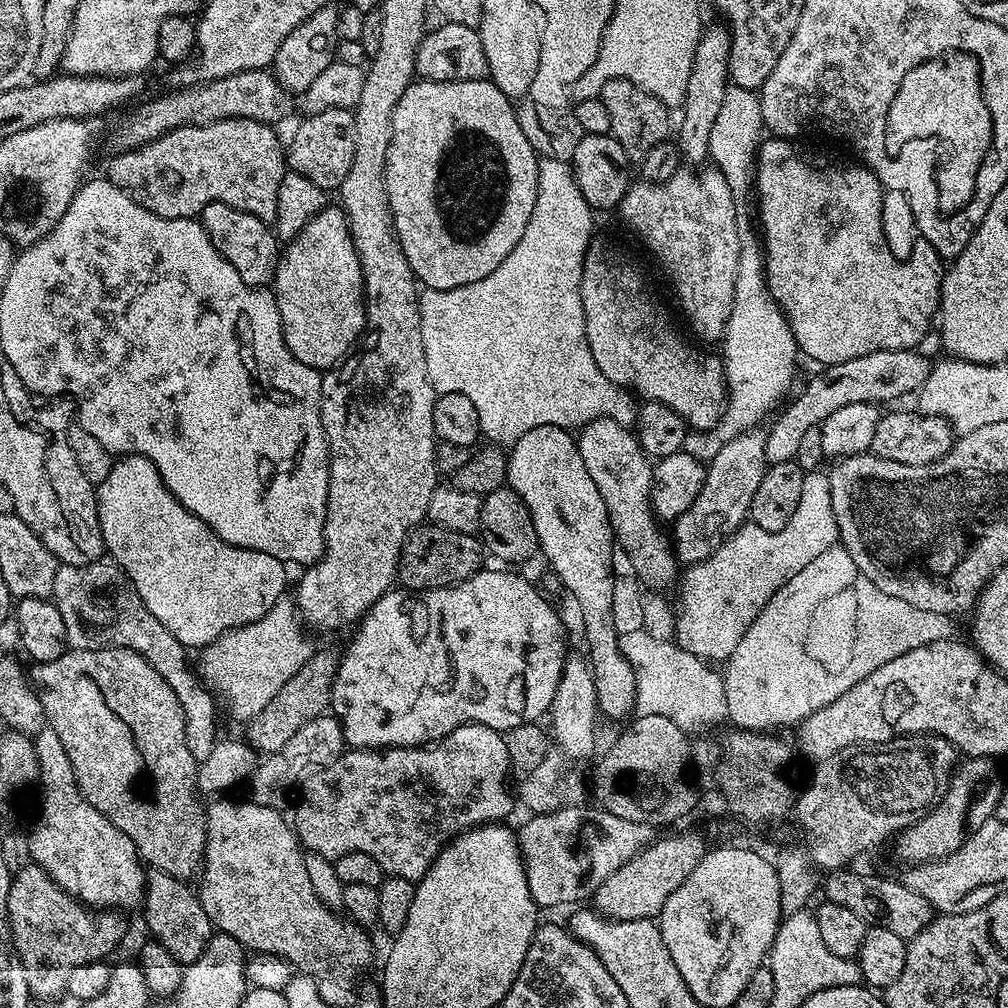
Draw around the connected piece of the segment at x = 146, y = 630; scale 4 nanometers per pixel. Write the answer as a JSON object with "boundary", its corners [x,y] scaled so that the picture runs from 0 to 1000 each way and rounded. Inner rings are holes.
{"boundary":[[[100,554],[85,562],[60,560],[54,569],[51,594],[62,609],[62,617],[65,617],[68,644],[77,647],[98,643],[133,645],[145,653],[145,657],[149,657],[149,661],[153,661],[161,673],[165,673],[183,705],[185,740],[188,740],[188,748],[192,748],[195,756],[206,752],[216,735],[211,688],[192,665],[190,668],[187,661],[188,648],[183,640],[173,633],[173,629],[169,629],[169,625],[165,625],[165,621],[161,621],[161,617],[157,617],[157,613],[153,613],[153,609],[149,609],[149,605],[145,605],[127,570],[107,554]]]}

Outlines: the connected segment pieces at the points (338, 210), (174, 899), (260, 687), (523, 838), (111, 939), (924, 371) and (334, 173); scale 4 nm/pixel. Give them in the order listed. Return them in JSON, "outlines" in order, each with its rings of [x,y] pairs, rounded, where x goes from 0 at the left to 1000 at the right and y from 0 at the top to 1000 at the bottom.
{"outlines":[[[[323,204],[315,212],[312,212],[312,216],[308,216],[308,220],[304,220],[302,227],[297,230],[291,238],[285,239],[281,243],[278,251],[278,259],[274,265],[274,276],[272,279],[272,293],[274,295],[274,303],[278,309],[278,318],[282,324],[282,338],[288,347],[288,351],[292,351],[292,355],[296,355],[296,359],[300,359],[304,363],[314,367],[324,367],[332,365],[350,348],[349,340],[358,336],[359,330],[363,325],[363,303],[361,301],[361,273],[359,272],[359,264],[357,257],[353,251],[353,245],[349,239],[349,233],[345,227],[345,215],[341,212],[341,207],[336,204]]],[[[151,863],[145,869],[141,894],[143,913],[151,924],[150,928],[158,937],[165,938],[165,942],[169,942],[169,946],[173,946],[181,958],[191,956],[204,942],[212,928],[210,913],[204,907],[197,888],[187,880],[182,873]]],[[[283,589],[272,597],[267,607],[256,613],[256,617],[229,623],[210,639],[197,644],[197,668],[215,688],[218,686],[222,689],[232,713],[248,716],[260,708],[264,700],[268,700],[268,692],[272,692],[276,685],[280,685],[280,681],[284,681],[284,677],[288,677],[288,673],[292,673],[292,669],[296,669],[296,665],[300,665],[309,653],[312,640],[302,626],[304,620],[293,594]]],[[[557,800],[547,806],[525,809],[524,814],[514,821],[516,852],[520,854],[522,875],[526,879],[526,887],[530,895],[537,901],[552,901],[555,897],[571,897],[574,893],[590,890],[593,879],[609,867],[625,851],[629,851],[642,841],[649,832],[648,818],[637,815],[625,815],[625,812],[613,812],[613,808],[605,808],[598,801],[575,802],[579,800]]],[[[25,856],[25,861],[16,861],[8,888],[8,920],[12,923],[12,936],[20,947],[26,962],[28,983],[33,989],[51,993],[66,981],[69,966],[76,958],[85,958],[94,952],[103,952],[127,929],[126,908],[115,903],[88,903],[75,890],[62,882],[37,857]]],[[[904,345],[871,347],[867,351],[855,351],[855,355],[820,362],[809,370],[803,376],[806,378],[799,383],[798,390],[778,410],[775,408],[769,414],[770,422],[761,428],[760,454],[763,461],[789,457],[795,436],[803,430],[804,424],[816,421],[820,413],[827,411],[827,407],[835,407],[835,403],[843,403],[847,399],[869,401],[873,397],[889,397],[900,389],[908,390],[919,379],[926,363],[924,356],[920,357],[911,350]]],[[[331,106],[305,114],[303,118],[295,127],[288,145],[285,144],[285,166],[307,177],[322,190],[332,189],[342,180],[350,161],[353,114],[348,108]]]]}

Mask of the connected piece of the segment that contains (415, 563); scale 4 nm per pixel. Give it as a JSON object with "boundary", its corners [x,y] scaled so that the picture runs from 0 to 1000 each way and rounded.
{"boundary":[[[418,518],[406,528],[397,547],[395,575],[402,584],[424,587],[426,583],[449,583],[477,566],[482,553],[477,537],[469,530],[442,526],[428,518]]]}

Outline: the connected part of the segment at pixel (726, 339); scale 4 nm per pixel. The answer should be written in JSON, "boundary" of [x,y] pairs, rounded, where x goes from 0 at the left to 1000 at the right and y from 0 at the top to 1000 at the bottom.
{"boundary":[[[750,93],[730,94],[734,95],[723,94],[721,102],[715,105],[714,117],[708,121],[702,149],[705,162],[722,177],[726,199],[734,204],[730,208],[734,251],[728,276],[728,300],[716,334],[718,373],[722,377],[722,396],[718,412],[706,426],[688,432],[681,440],[682,447],[695,454],[704,454],[715,442],[732,435],[737,429],[747,428],[762,412],[765,414],[771,408],[770,400],[777,395],[786,381],[786,363],[792,351],[782,314],[774,309],[774,303],[762,287],[756,242],[748,227],[747,217],[745,220],[741,208],[738,207],[742,194],[744,198],[747,157],[756,139],[754,97]]]}

